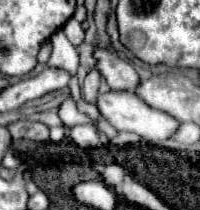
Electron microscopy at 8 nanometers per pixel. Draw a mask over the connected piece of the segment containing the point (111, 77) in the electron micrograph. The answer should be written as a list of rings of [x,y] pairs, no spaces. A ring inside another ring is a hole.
[[[96,50],[94,56],[98,58],[98,70],[108,82],[112,90],[136,90],[140,86],[140,78],[134,70],[134,66],[118,56],[114,56],[108,50]]]

